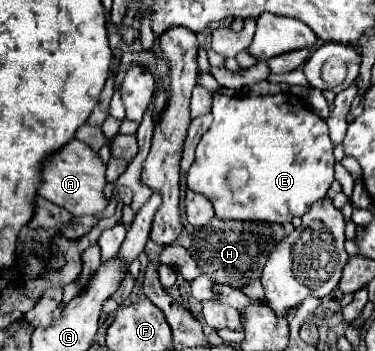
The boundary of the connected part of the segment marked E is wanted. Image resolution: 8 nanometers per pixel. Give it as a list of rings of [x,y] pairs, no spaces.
[[[211,95],[215,121],[197,145],[187,187],[209,195],[217,217],[287,223],[325,197],[335,179],[333,143],[325,121],[297,95]]]

